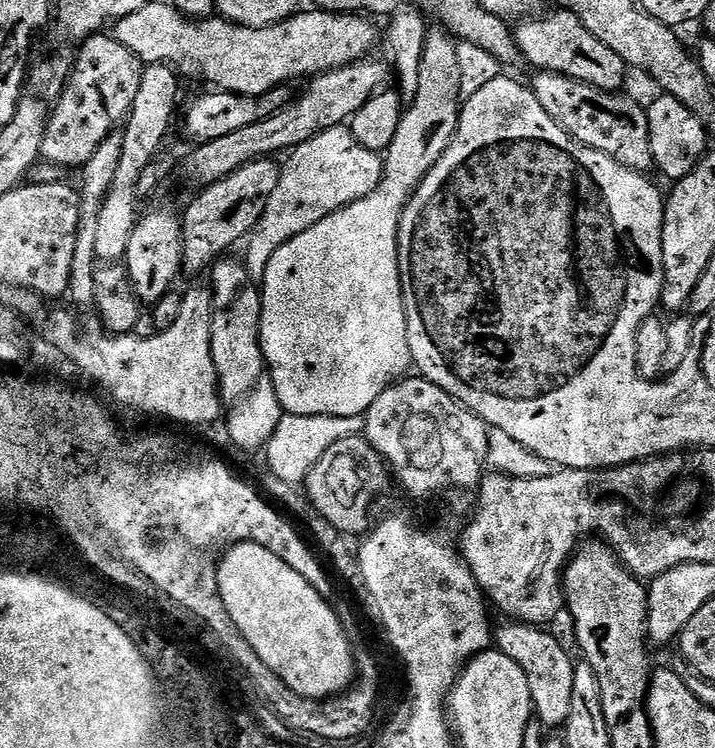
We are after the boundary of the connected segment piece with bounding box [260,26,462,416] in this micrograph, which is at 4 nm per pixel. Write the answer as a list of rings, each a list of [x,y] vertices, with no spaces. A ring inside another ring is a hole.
[[[436,26],[431,29],[426,38],[426,46],[422,50],[422,70],[418,74],[418,94],[405,107],[404,116],[398,126],[398,134],[394,134],[394,142],[390,142],[387,153],[384,156],[384,176],[372,193],[353,204],[347,204],[342,210],[322,218],[310,230],[298,234],[298,238],[290,238],[286,246],[277,250],[266,270],[262,273],[262,291],[260,294],[260,348],[264,352],[264,362],[267,375],[270,377],[274,390],[278,394],[278,402],[282,402],[285,413],[289,416],[363,416],[368,407],[391,384],[396,383],[405,375],[407,368],[413,367],[410,354],[410,342],[408,341],[408,323],[406,322],[406,310],[404,309],[404,291],[400,281],[400,263],[398,262],[398,230],[400,219],[404,213],[404,207],[408,200],[415,194],[416,188],[426,178],[426,174],[436,165],[438,158],[447,150],[456,127],[460,121],[460,109],[462,107],[462,70],[460,69],[457,41],[449,36],[443,28]]]

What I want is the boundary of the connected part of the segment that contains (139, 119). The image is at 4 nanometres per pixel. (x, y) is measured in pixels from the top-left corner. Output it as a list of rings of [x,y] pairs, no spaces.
[[[149,64],[142,74],[142,86],[138,86],[138,95],[134,106],[128,112],[128,118],[122,131],[122,156],[115,171],[114,182],[110,183],[109,192],[102,202],[98,216],[98,231],[95,233],[97,261],[123,261],[130,246],[130,234],[134,234],[138,211],[136,212],[136,192],[141,189],[142,170],[161,155],[160,147],[168,136],[168,127],[172,124],[172,115],[176,112],[176,99],[180,96],[181,77],[175,68],[167,64]]]

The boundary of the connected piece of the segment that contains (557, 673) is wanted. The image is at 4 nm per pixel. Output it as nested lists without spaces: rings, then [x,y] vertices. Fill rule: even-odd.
[[[504,622],[500,629],[495,629],[494,644],[506,658],[514,658],[526,674],[530,708],[535,719],[545,729],[559,729],[566,722],[570,712],[570,689],[574,684],[576,664],[572,656],[560,645],[560,640],[543,627],[519,622]]]

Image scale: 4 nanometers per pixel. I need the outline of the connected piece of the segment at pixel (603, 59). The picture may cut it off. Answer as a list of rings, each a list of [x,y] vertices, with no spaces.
[[[552,10],[549,16],[543,16],[525,18],[514,28],[520,56],[528,59],[533,69],[557,72],[603,92],[620,92],[623,89],[624,75],[630,72],[628,65],[618,58],[618,54],[614,54],[614,50],[610,50],[610,46],[598,42],[598,38],[594,38],[594,34],[578,22],[573,12]]]

